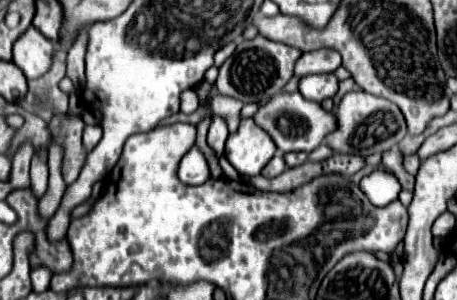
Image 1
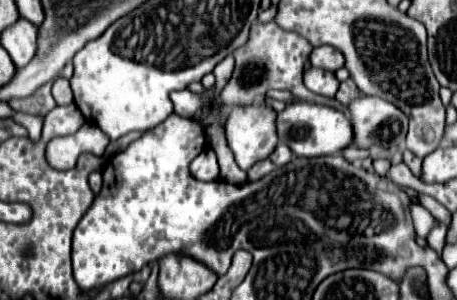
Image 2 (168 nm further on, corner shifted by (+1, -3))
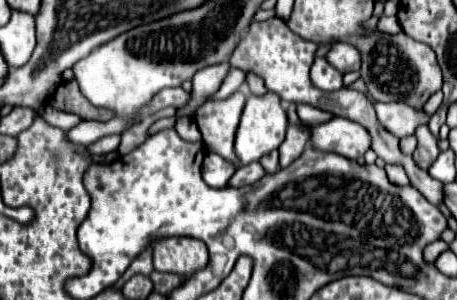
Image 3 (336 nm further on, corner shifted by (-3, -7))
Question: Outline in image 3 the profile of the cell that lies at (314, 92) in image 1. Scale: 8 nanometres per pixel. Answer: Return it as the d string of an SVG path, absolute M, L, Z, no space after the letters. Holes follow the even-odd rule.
M317 58L311 66L311 82L319 88L319 90L325 90L325 92L335 92L335 90L341 90L343 82L341 82L343 74L337 72L333 66L329 66L325 62L325 58Z

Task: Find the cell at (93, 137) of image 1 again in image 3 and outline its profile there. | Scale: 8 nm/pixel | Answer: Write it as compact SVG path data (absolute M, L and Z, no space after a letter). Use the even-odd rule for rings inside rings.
M119 134L103 136L101 140L93 142L93 144L89 146L89 150L91 150L91 154L95 154L95 156L105 156L105 154L109 154L109 152L115 152L117 146L119 146L119 142L121 142L121 136L119 136Z

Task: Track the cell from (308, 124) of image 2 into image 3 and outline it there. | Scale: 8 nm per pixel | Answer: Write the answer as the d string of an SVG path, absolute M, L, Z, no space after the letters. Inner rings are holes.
M294 103L288 110L287 118L291 126L301 126L311 132L309 146L319 152L333 152L351 160L359 160L371 146L369 132L361 124L355 124L353 120L335 116L321 124L307 124L297 116Z

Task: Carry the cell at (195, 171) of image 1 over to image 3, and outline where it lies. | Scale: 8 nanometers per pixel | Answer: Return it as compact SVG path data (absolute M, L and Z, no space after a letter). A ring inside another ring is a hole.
M209 152L203 160L203 180L213 186L213 188L221 188L221 186L227 186L229 178L233 176L233 166L223 160L219 154L213 154Z

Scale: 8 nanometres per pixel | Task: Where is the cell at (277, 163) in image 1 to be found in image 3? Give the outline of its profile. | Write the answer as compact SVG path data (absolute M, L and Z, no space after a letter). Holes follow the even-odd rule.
M251 162L247 166L237 168L237 172L229 180L229 184L235 186L235 188L239 188L239 186L251 186L251 184L259 182L263 176L265 176L265 168L261 168L259 162Z

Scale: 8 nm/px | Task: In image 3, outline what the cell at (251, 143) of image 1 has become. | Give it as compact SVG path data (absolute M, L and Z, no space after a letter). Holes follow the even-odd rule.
M267 92L265 96L249 96L235 136L235 152L241 164L251 164L253 160L261 160L261 156L269 154L271 150L277 150L285 140L285 130L287 130L287 114L281 108L281 100L277 94Z

